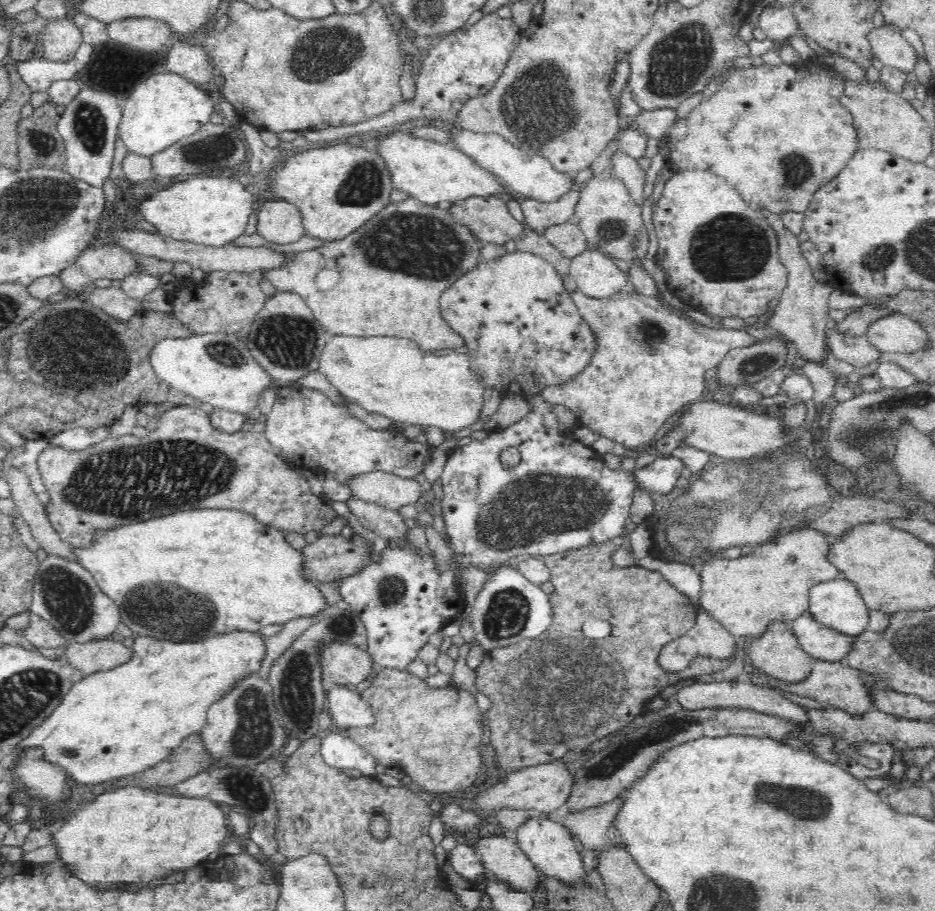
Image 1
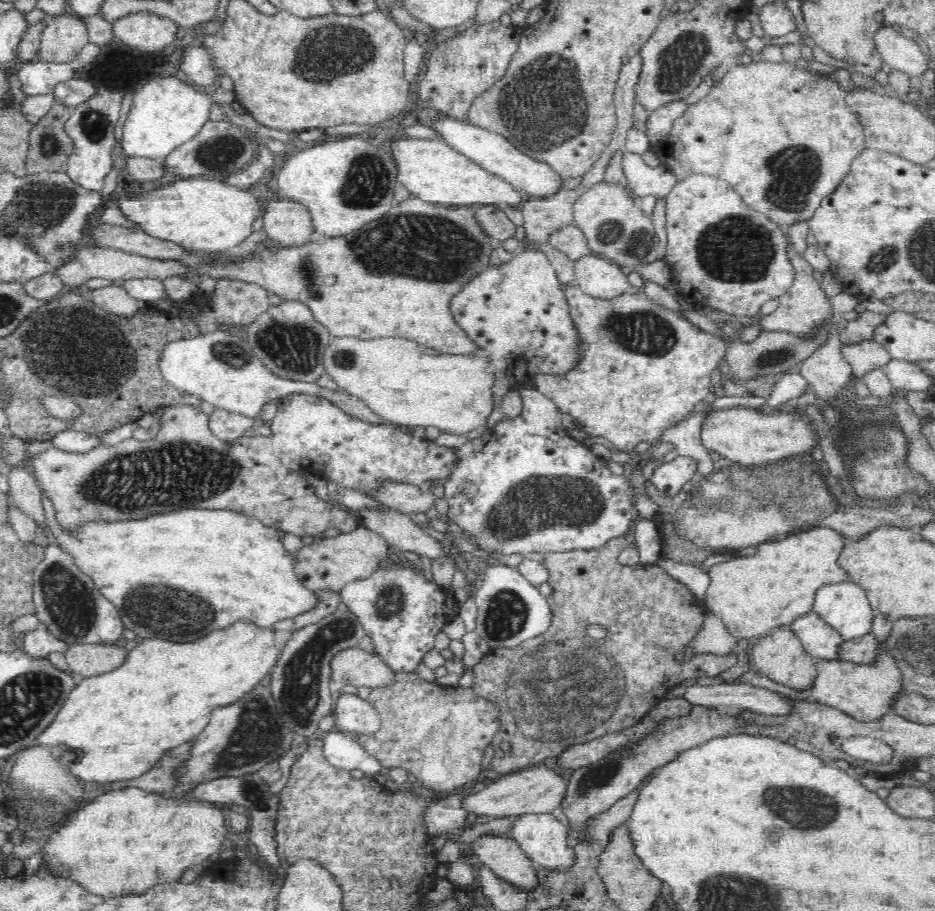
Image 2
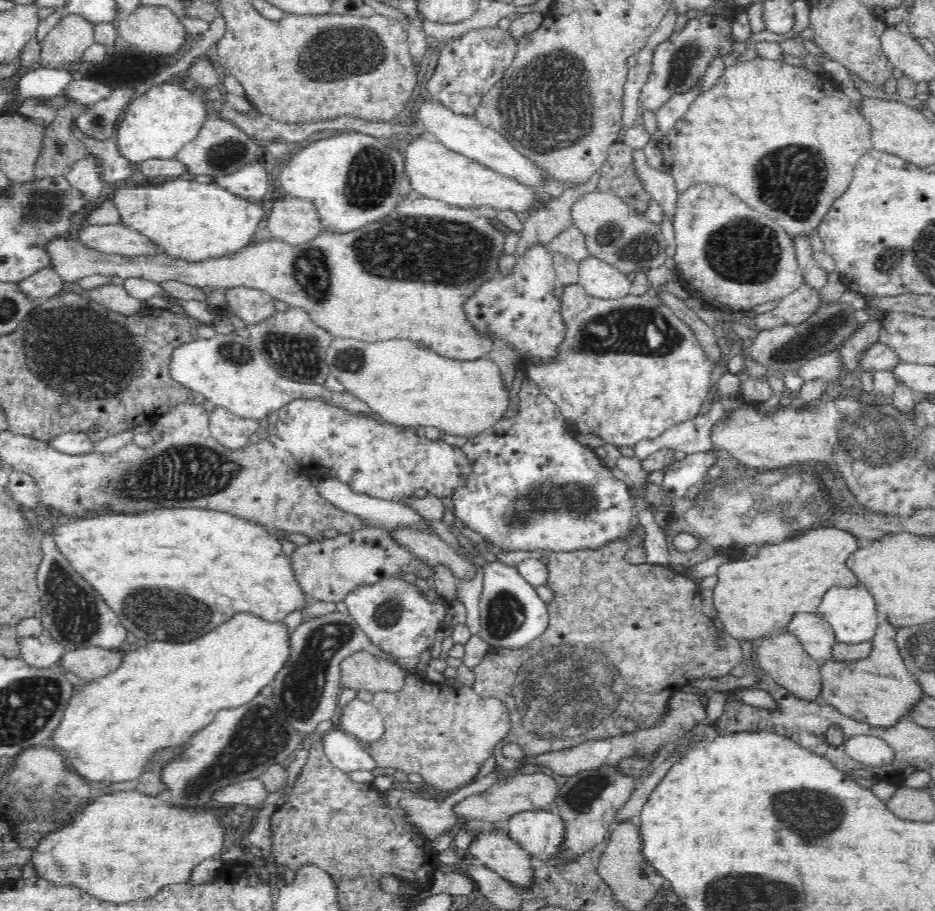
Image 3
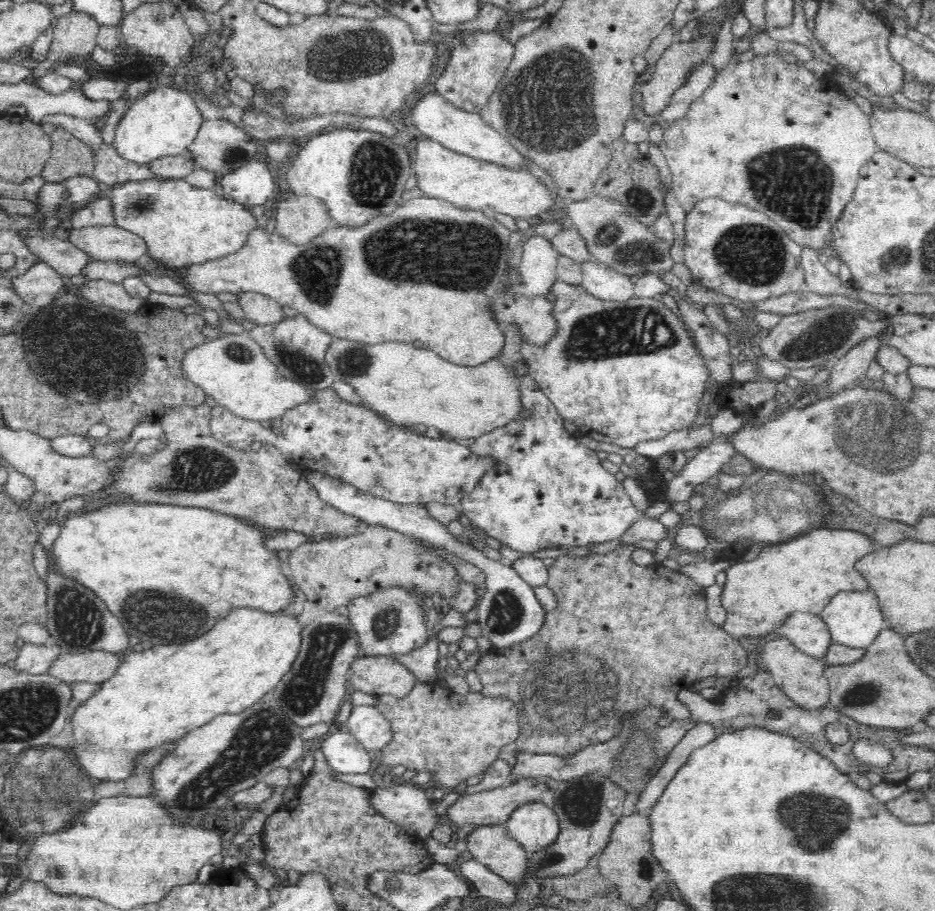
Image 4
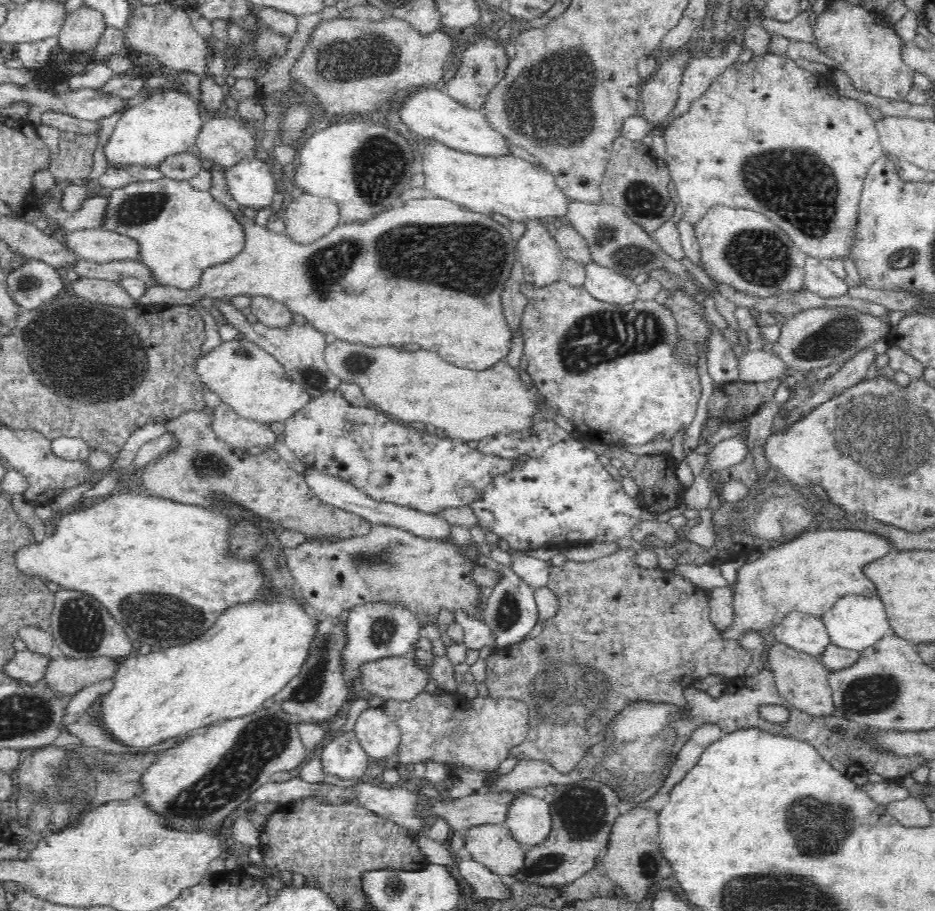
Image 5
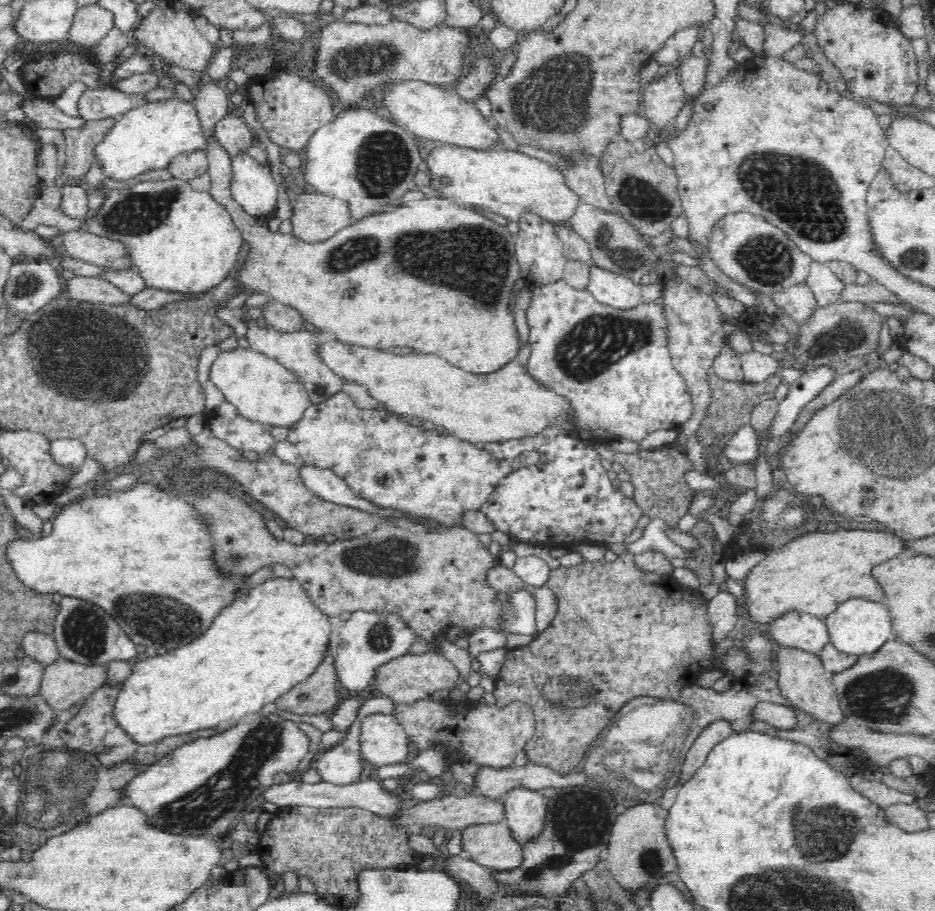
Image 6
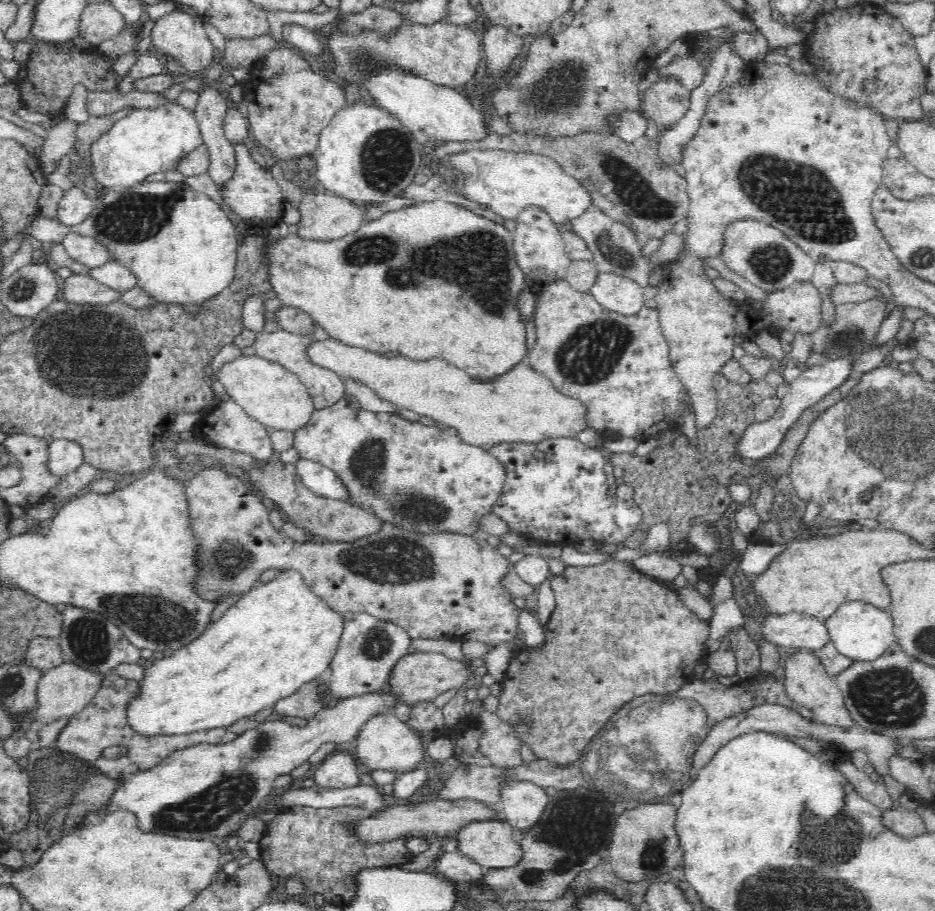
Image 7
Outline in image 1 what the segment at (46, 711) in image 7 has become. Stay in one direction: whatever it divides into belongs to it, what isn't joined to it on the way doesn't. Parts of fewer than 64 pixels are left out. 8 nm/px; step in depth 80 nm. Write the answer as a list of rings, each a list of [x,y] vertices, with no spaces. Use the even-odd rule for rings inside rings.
[[[117,636],[83,643],[68,643],[64,652],[68,662],[86,675],[126,664],[132,654],[133,647],[123,644],[122,639]]]

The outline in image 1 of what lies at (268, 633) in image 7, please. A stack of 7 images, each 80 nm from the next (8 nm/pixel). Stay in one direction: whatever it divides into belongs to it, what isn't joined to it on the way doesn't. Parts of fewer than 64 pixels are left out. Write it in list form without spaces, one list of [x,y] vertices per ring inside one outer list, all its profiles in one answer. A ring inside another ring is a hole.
[[[252,632],[214,634],[195,643],[135,635],[134,654],[126,664],[82,677],[62,697],[60,704],[13,748],[17,756],[26,748],[40,748],[42,758],[62,766],[74,784],[100,784],[143,771],[164,760],[185,736],[200,731],[206,722],[208,707],[218,697],[244,675],[258,672],[265,651],[264,640],[259,633]]]

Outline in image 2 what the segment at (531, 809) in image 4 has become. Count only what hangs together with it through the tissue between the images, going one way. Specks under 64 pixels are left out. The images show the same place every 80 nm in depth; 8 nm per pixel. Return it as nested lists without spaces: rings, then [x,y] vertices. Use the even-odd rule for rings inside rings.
[[[524,814],[518,815],[512,824],[510,836],[519,847],[528,855],[531,862],[540,864],[550,872],[566,874],[576,864],[575,850],[568,849],[569,828],[551,814]]]

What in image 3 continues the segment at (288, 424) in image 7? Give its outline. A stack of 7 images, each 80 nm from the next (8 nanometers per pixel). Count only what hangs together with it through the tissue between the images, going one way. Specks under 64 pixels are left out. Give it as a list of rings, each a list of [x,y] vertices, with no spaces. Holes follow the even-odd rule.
[[[216,333],[212,338],[198,338],[174,345],[166,362],[166,371],[169,378],[179,387],[202,396],[203,400],[209,400],[215,408],[226,408],[243,418],[262,420],[268,417],[269,413],[277,412],[290,400],[320,398],[354,415],[377,419],[366,402],[359,400],[346,389],[344,392],[336,392],[328,390],[323,384],[308,384],[280,376],[249,343],[248,338],[235,333]]]

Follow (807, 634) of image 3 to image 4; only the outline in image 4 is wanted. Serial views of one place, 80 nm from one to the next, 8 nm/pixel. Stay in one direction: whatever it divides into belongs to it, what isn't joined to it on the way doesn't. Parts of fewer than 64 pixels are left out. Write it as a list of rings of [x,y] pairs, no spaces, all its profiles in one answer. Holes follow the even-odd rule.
[[[794,612],[775,635],[793,640],[794,645],[806,654],[824,661],[833,643],[828,624],[818,614]]]

